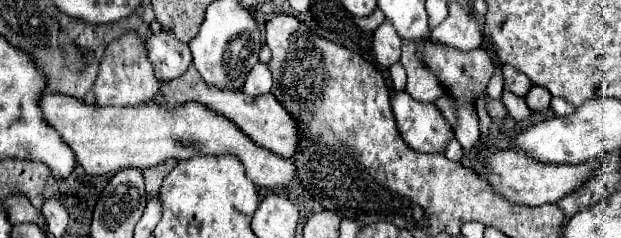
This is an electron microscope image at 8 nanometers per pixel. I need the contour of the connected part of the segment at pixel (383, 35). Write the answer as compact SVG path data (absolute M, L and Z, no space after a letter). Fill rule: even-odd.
M384 20L374 32L374 42L372 42L374 62L380 68L390 68L394 62L400 60L400 48L402 48L402 38L396 36L396 30L392 28L392 24Z

